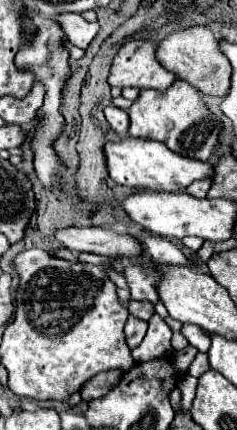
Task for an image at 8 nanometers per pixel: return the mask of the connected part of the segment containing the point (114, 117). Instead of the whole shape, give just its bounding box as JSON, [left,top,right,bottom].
[104,105,130,135]

